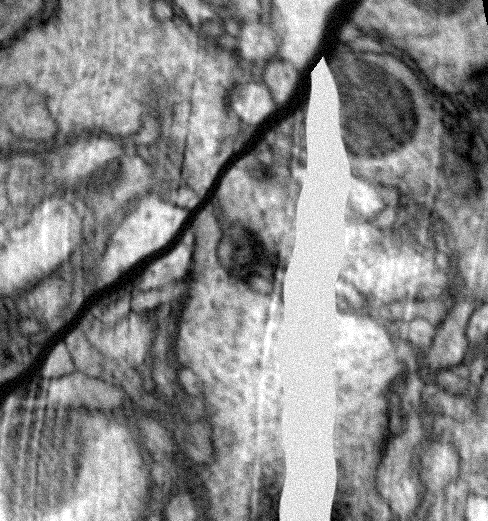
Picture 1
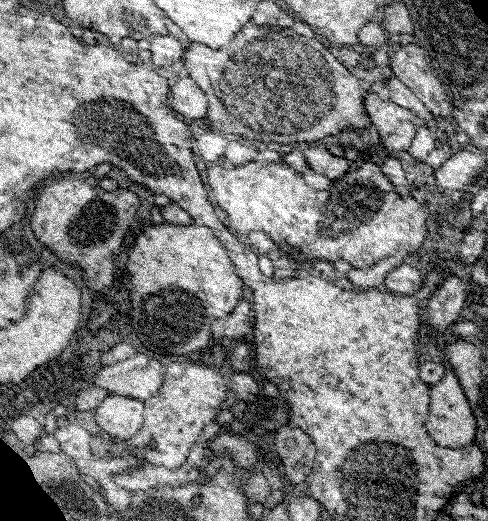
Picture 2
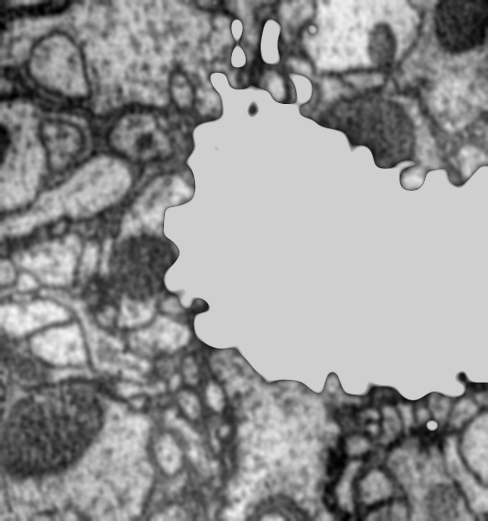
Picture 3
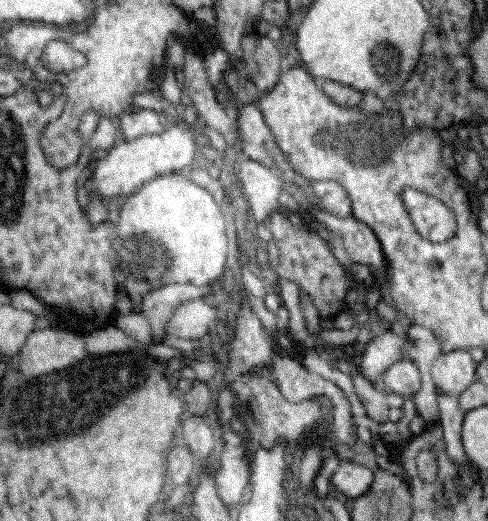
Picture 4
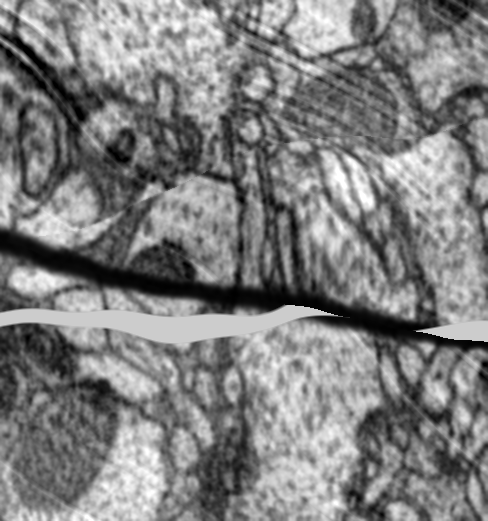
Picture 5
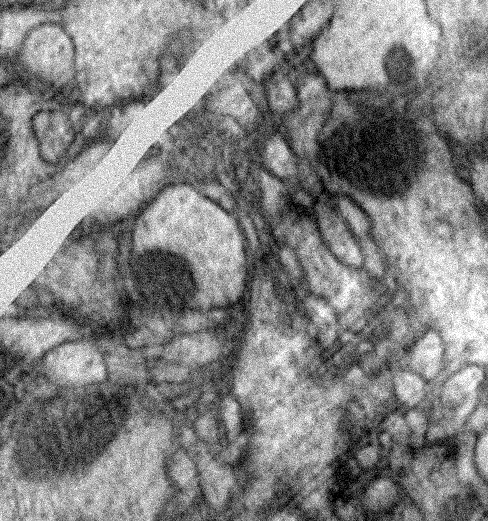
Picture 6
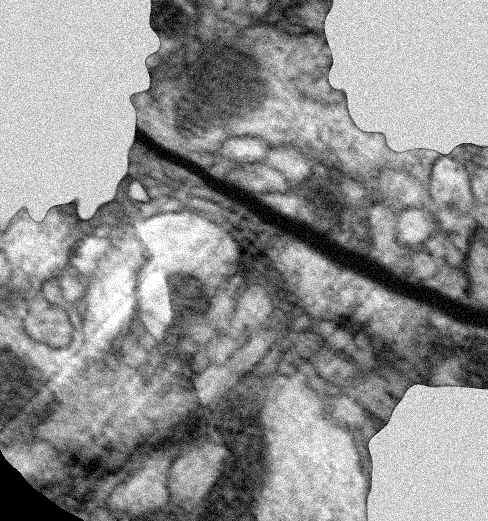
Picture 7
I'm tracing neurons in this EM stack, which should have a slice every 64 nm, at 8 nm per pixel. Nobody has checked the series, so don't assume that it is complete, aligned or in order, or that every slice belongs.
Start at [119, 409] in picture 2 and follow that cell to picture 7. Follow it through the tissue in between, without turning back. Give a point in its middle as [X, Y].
[194, 476]

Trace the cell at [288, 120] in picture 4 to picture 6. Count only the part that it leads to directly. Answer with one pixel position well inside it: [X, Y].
[396, 166]

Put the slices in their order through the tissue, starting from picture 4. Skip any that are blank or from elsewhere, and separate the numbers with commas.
4, 7, 6, 3, 5, 1, 2

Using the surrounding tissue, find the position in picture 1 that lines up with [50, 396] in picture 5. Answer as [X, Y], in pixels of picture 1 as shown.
[23, 414]

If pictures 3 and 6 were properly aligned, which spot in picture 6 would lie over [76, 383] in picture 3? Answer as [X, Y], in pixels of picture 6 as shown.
[91, 397]

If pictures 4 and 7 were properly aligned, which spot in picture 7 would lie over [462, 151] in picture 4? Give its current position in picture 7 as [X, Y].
[298, 14]

